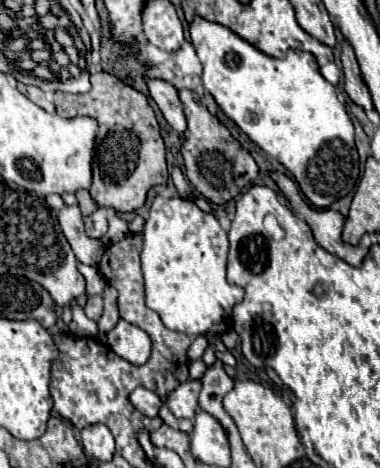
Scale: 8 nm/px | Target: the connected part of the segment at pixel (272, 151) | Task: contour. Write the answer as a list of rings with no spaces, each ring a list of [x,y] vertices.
[[[196,17],[190,25],[192,45],[203,65],[202,82],[212,93],[220,109],[270,157],[278,159],[296,179],[302,193],[314,207],[328,207],[334,201],[346,197],[360,177],[358,151],[354,145],[354,125],[338,101],[334,85],[330,85],[318,71],[318,63],[312,53],[290,49],[284,59],[274,59],[252,47],[234,31],[220,23]]]

